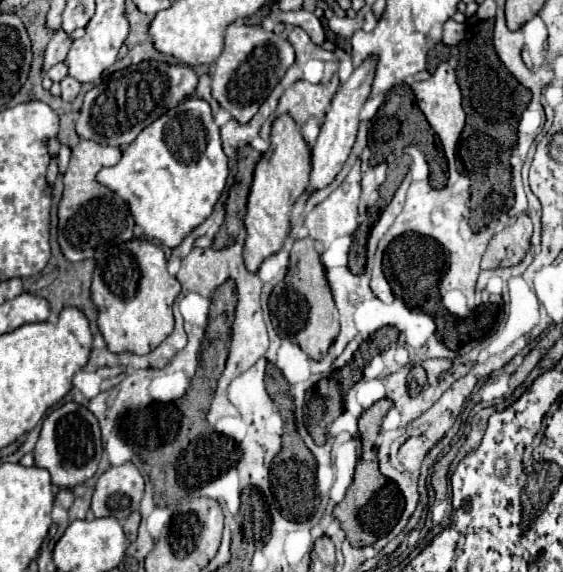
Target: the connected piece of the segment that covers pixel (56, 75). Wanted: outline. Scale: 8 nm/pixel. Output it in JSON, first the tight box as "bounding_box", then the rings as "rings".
{"bounding_box":[47,62,69,82],"rings":[[[59,62],[59,64],[55,64],[55,66],[51,66],[51,68],[47,70],[47,76],[49,76],[53,82],[61,82],[67,74],[69,74],[69,68],[67,68],[65,62]]]}

